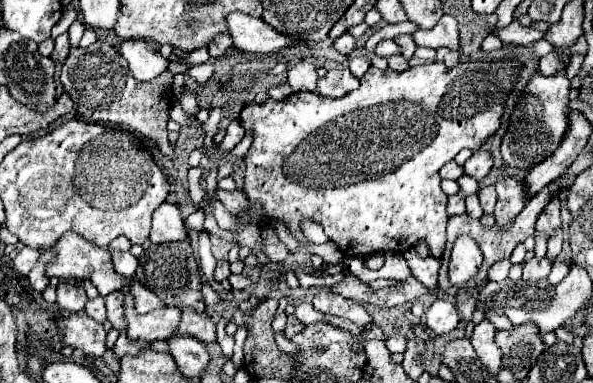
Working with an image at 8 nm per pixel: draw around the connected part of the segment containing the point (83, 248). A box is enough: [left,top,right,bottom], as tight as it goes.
[39,232,131,296]

